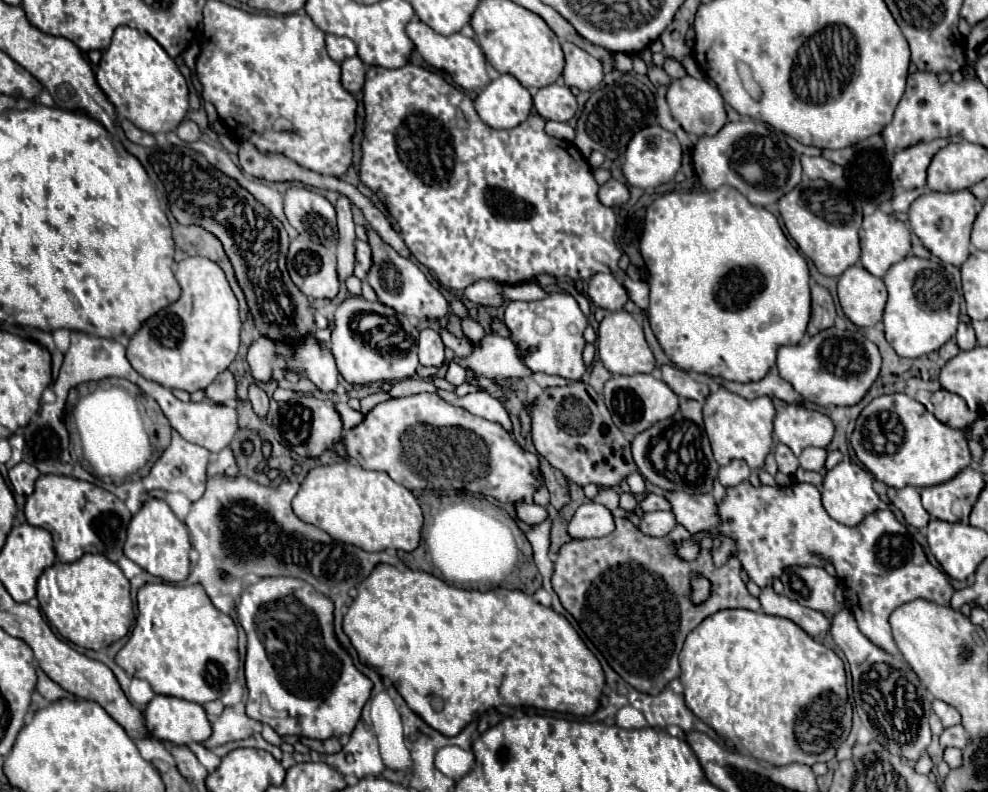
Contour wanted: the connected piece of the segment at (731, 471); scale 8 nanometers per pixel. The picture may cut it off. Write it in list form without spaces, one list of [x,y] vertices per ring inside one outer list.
[[[731,460],[727,466],[720,467],[718,480],[724,487],[736,486],[743,480],[747,480],[751,474],[745,460]]]

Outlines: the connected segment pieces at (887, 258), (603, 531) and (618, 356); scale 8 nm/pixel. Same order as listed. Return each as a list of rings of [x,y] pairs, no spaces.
[[[875,210],[871,216],[863,218],[859,238],[861,264],[877,278],[883,278],[893,264],[911,254],[909,228],[881,210]]]
[[[587,502],[577,508],[573,520],[569,522],[571,538],[601,538],[611,534],[615,528],[613,514],[607,506]]]
[[[619,310],[619,312],[607,312],[605,318],[599,324],[597,330],[597,350],[601,356],[601,362],[605,364],[605,368],[611,374],[651,374],[653,368],[657,366],[645,336],[643,336],[643,328],[641,324],[627,312],[627,310]]]

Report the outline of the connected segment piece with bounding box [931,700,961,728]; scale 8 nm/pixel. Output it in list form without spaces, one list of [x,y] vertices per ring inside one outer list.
[[[933,700],[931,706],[933,706],[933,712],[941,718],[941,722],[943,722],[945,728],[949,728],[949,726],[957,726],[957,724],[961,722],[961,714],[959,714],[953,706],[949,706],[949,704],[941,702],[941,700]]]

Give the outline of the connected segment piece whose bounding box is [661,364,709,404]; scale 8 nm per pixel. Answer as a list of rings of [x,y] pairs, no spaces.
[[[663,364],[661,366],[661,378],[669,384],[669,388],[681,396],[681,398],[689,398],[689,400],[697,400],[697,402],[705,402],[705,398],[709,396],[709,388],[707,384],[695,382],[687,372],[677,370],[673,366]]]

